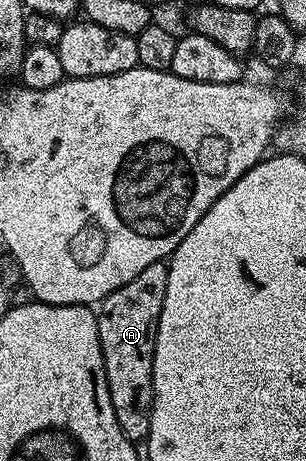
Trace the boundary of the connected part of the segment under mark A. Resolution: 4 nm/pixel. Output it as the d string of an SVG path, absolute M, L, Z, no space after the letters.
M164 263L147 266L143 274L131 278L127 286L119 286L119 290L101 301L97 312L97 329L111 406L115 406L115 418L123 434L134 442L144 441L151 430L153 355L163 298L167 294L168 273L168 267Z

